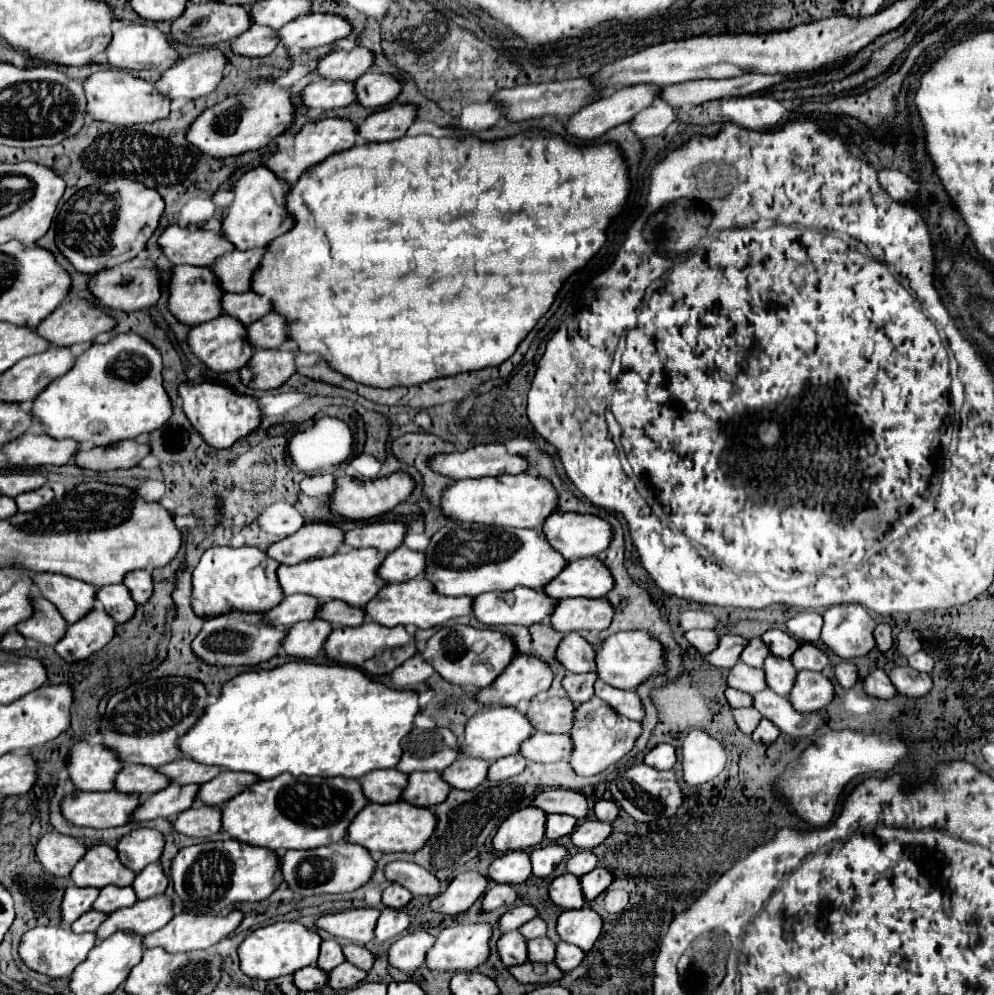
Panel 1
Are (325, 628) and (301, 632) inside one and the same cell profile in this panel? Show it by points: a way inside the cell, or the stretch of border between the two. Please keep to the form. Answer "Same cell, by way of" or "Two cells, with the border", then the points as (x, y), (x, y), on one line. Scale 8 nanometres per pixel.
Same cell, by way of (319, 624)

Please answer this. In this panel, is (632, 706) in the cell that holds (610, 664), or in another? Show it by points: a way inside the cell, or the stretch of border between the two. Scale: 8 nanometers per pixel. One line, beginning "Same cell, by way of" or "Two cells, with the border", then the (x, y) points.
Two cells, with the border (599, 680), (604, 681), (604, 683), (607, 683), (608, 685), (615, 687), (616, 689), (636, 690)

